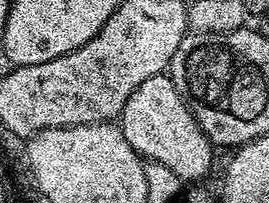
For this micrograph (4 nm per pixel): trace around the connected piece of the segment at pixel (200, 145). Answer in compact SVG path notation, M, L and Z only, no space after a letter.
M168 74L147 78L127 98L119 117L119 127L127 142L146 161L163 162L163 166L175 170L183 182L201 182L213 168L213 145L203 134L199 122L186 104L179 90L175 90L173 79Z

